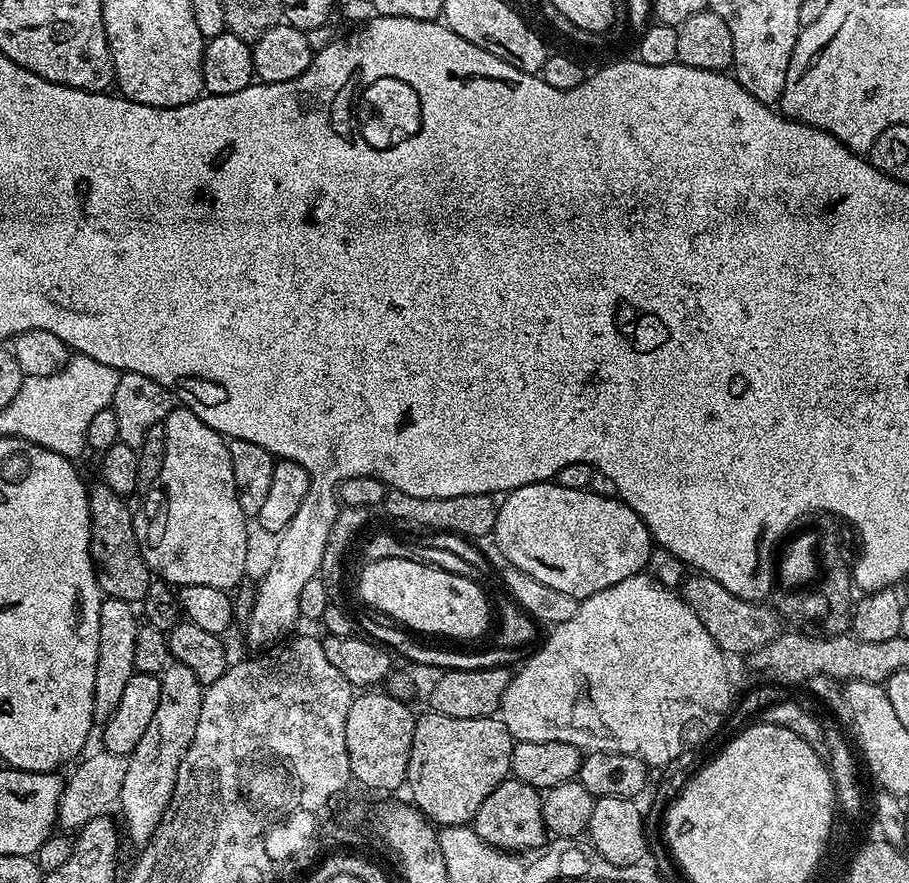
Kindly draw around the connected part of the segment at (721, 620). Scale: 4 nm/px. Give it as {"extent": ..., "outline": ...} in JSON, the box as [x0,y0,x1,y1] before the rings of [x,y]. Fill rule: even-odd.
{"extent":[683,575,782,657],"outline":[[[701,575],[696,579],[700,580],[689,579],[683,585],[683,598],[694,610],[694,614],[698,614],[702,626],[706,626],[706,630],[712,635],[714,642],[718,642],[723,652],[737,652],[738,655],[747,657],[776,639],[782,624],[771,607],[763,608],[760,602],[738,598],[709,576]]]}

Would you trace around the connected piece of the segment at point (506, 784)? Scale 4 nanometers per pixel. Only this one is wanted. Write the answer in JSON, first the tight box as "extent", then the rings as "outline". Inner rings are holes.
{"extent":[474,778,550,854],"outline":[[[515,778],[503,780],[490,794],[490,798],[482,802],[474,827],[478,838],[482,838],[484,844],[491,844],[494,848],[513,854],[527,853],[527,848],[543,849],[544,839],[549,839],[550,836],[542,818],[541,793],[534,786]]]}

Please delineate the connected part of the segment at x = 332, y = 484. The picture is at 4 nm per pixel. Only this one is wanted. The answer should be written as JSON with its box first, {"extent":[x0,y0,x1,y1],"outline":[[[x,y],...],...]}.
{"extent":[244,466,342,652],"outline":[[[314,466],[304,469],[310,478],[310,490],[306,492],[305,500],[301,501],[301,508],[294,514],[293,521],[277,537],[274,558],[260,584],[257,583],[253,610],[244,628],[247,642],[256,652],[275,647],[295,633],[294,628],[302,618],[302,587],[319,575],[330,532],[342,507],[337,492],[341,477],[317,474]]]}

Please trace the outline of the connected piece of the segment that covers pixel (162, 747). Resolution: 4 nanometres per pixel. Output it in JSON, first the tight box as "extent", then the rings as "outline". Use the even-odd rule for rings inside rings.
{"extent":[118,663,205,846],"outline":[[[169,663],[159,677],[158,710],[154,710],[154,718],[150,726],[146,726],[146,734],[142,734],[138,746],[134,746],[132,755],[128,757],[126,778],[122,782],[118,801],[118,812],[124,815],[123,831],[127,839],[129,836],[136,846],[147,844],[162,814],[167,810],[174,794],[174,782],[178,778],[178,766],[194,738],[198,714],[202,714],[205,685],[200,684],[198,678],[194,678],[190,666]]]}

